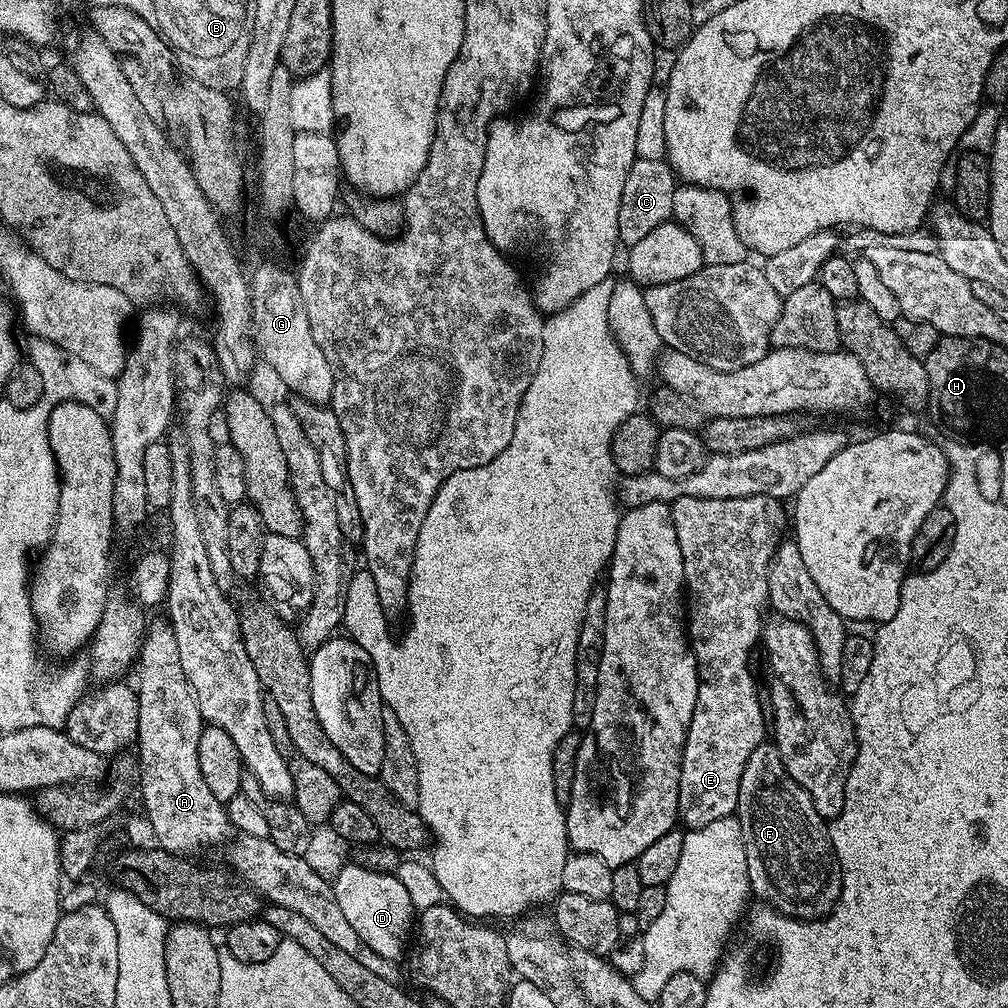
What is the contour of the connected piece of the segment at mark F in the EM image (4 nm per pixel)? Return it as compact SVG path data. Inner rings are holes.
M775 743L759 744L754 754L750 754L742 770L734 815L739 820L744 835L751 895L755 899L757 896L760 899L757 901L763 902L767 907L798 920L819 920L827 916L840 897L840 863L836 861L832 840L828 836L829 825L818 814L818 810L814 810L810 794L806 794L806 790L788 776L782 754L776 749Z

